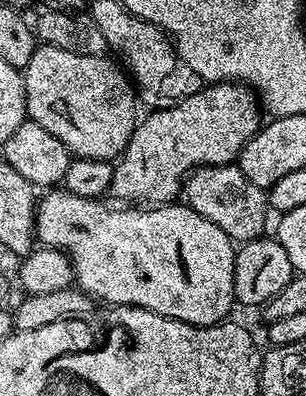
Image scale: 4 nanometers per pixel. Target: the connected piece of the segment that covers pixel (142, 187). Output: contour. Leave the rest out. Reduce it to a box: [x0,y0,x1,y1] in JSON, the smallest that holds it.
[110,82,262,204]

